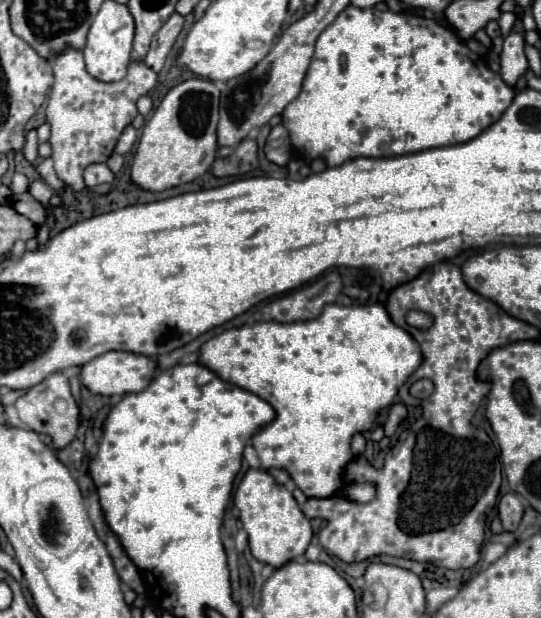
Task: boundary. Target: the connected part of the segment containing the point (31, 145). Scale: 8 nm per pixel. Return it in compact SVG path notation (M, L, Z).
M29 130L27 132L27 144L23 148L23 154L29 162L35 162L37 158L37 146L39 146L39 140L37 140L37 130Z

